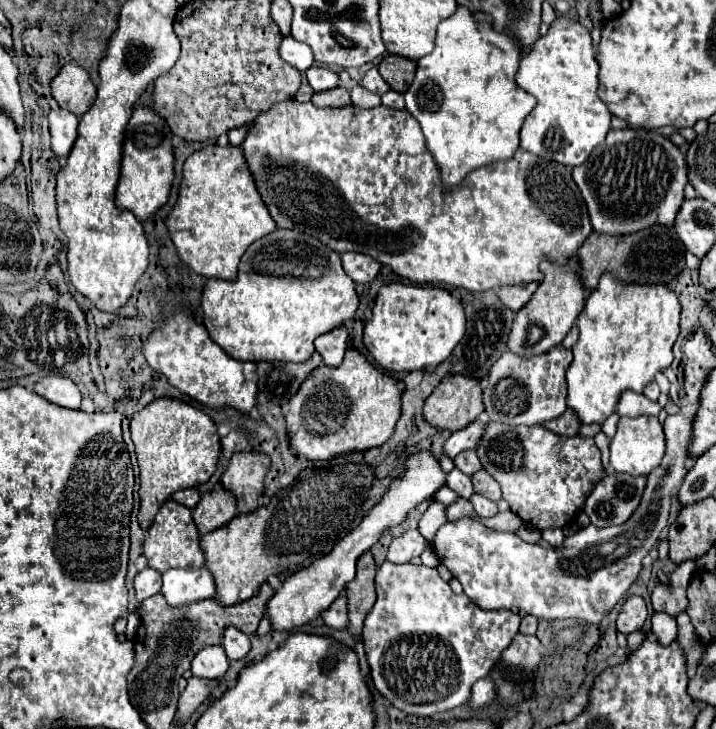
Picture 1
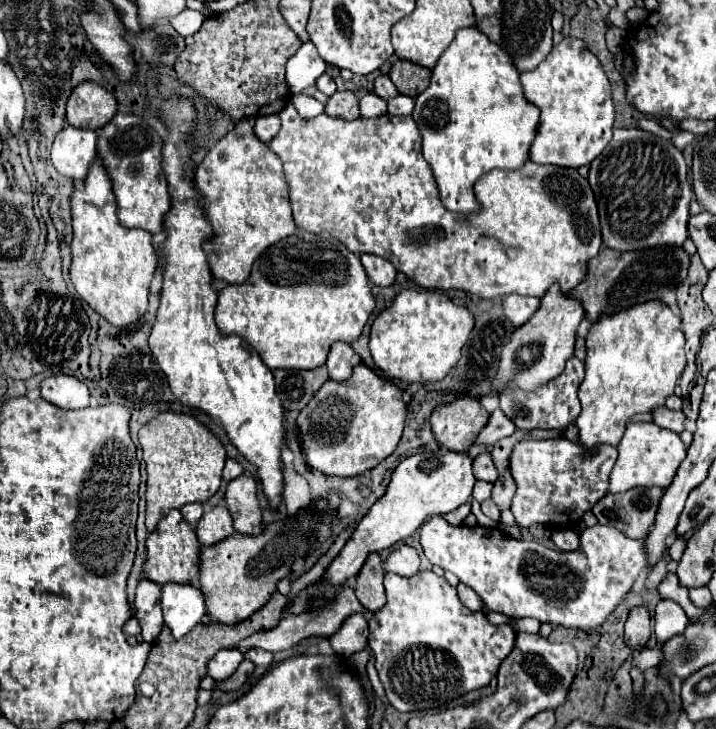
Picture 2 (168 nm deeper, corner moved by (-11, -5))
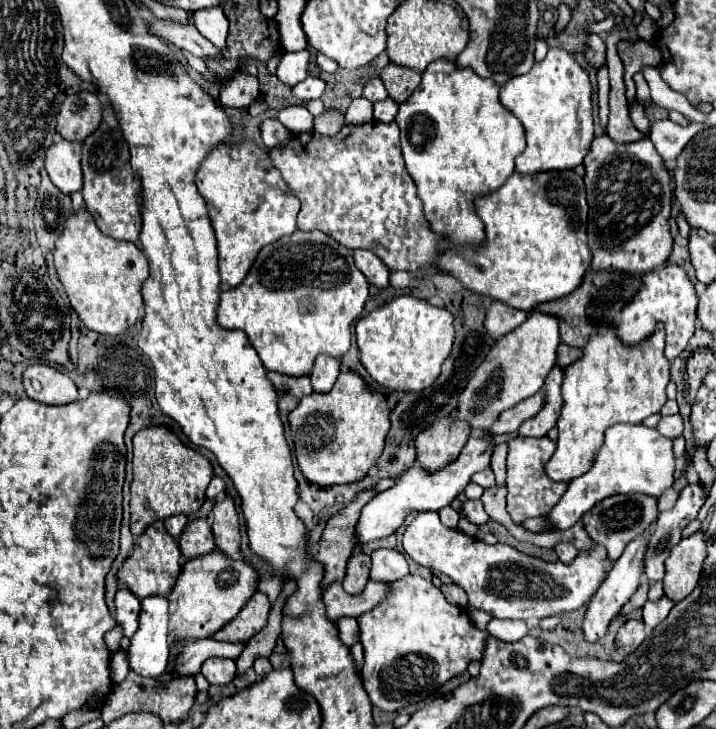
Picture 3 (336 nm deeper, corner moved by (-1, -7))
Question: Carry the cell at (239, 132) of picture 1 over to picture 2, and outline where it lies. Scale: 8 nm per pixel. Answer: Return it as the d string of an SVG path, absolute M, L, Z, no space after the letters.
M275 115L275 117L257 117L253 131L255 131L259 141L263 141L263 143L271 141L271 137L275 137L275 133L279 131L279 115Z

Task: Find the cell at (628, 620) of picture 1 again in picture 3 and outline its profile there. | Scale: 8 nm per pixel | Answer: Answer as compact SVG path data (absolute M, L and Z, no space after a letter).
M627 619L617 637L615 637L615 651L621 655L621 657L627 657L629 653L633 653L641 641L645 639L645 627L643 627L643 621L637 621L637 619Z

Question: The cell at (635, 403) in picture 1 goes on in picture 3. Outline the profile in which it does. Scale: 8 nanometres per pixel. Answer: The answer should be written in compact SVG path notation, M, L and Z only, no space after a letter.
M681 415L661 417L661 421L659 421L659 425L657 425L657 431L659 431L663 437L669 437L669 439L681 437L681 433L683 433L683 419L681 419Z

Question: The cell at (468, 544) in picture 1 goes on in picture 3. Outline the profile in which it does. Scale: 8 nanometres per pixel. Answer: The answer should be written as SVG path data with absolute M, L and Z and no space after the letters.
M423 511L407 525L403 549L413 561L447 573L453 583L463 587L469 607L499 619L531 621L575 611L591 599L607 575L607 555L603 547L595 547L589 553L581 551L573 563L547 563L523 555L505 543L487 545L467 537L459 529L449 529L439 521L435 511Z

